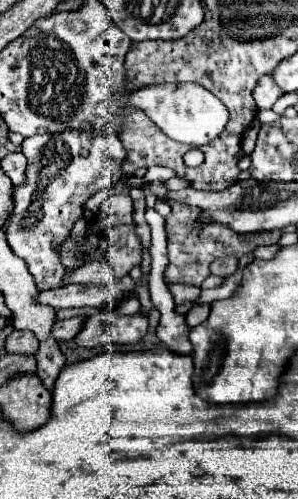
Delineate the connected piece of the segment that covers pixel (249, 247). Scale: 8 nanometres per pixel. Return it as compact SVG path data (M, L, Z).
M174 204L172 214L166 218L168 258L170 258L170 262L166 266L164 276L170 282L200 286L208 278L208 274L210 274L208 268L216 258L222 258L222 256L228 256L228 254L234 254L236 258L242 258L244 254L250 254L260 246L276 244L280 240L280 236L282 236L280 230L238 236L238 234L230 232L226 226L222 226L222 224L200 224L198 214L200 214L198 208L190 208L190 206L184 206L184 204Z

